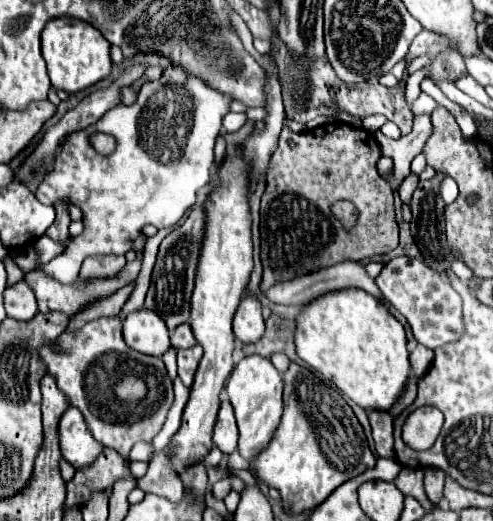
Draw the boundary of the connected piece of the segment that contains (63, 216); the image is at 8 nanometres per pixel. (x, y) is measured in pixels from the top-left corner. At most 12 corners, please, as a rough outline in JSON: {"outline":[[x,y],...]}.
{"outline":[[55,202],[57,218],[45,234],[55,242],[69,238],[67,204]]}

